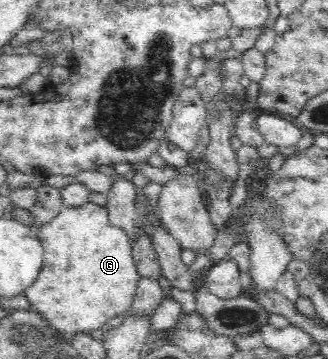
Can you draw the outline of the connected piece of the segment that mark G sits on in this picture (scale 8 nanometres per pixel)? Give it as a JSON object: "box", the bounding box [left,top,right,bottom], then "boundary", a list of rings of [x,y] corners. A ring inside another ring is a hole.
{"box":[26,201,141,339],"boundary":[[[88,201],[62,210],[37,229],[44,249],[38,280],[26,288],[33,310],[42,315],[66,339],[78,332],[90,333],[118,314],[126,314],[141,279],[133,261],[133,243],[126,232],[110,225],[105,206]]]}

